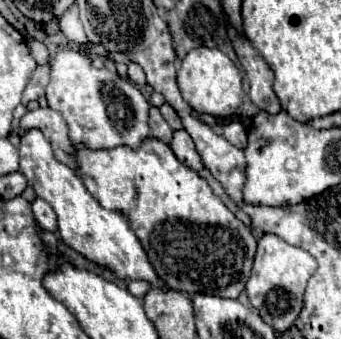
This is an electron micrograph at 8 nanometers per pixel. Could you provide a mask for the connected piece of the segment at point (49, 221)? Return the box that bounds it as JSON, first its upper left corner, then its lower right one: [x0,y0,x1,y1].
[32,199,58,233]

